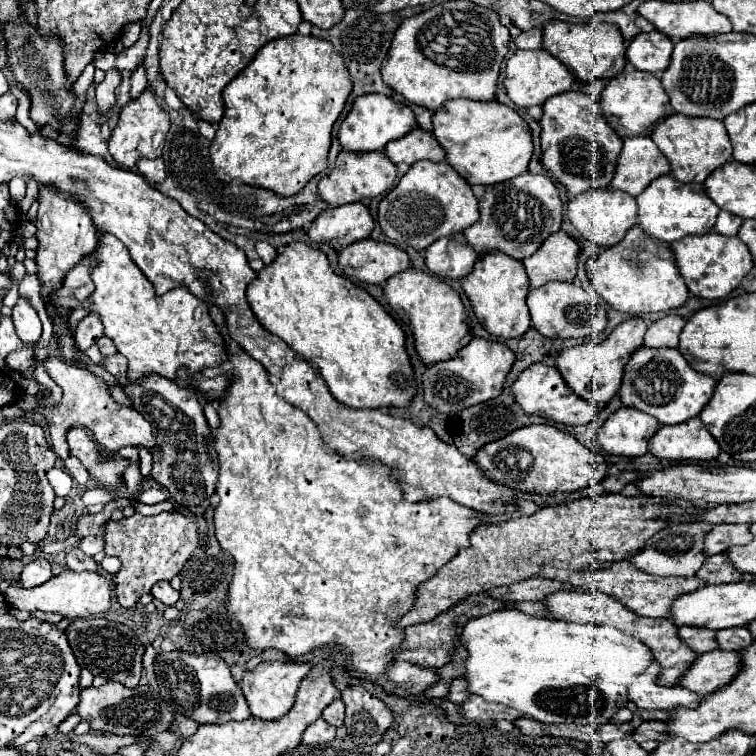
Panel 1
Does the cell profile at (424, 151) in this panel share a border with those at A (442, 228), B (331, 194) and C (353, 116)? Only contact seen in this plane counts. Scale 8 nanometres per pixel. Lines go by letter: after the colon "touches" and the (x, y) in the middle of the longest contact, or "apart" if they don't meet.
A: touches (429, 160)
B: touches (389, 158)
C: touches (398, 137)

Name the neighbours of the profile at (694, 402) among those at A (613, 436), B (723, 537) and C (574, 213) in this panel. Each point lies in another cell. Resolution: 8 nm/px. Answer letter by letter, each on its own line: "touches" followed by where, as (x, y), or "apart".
A: touches (644, 412)
B: apart
C: apart

